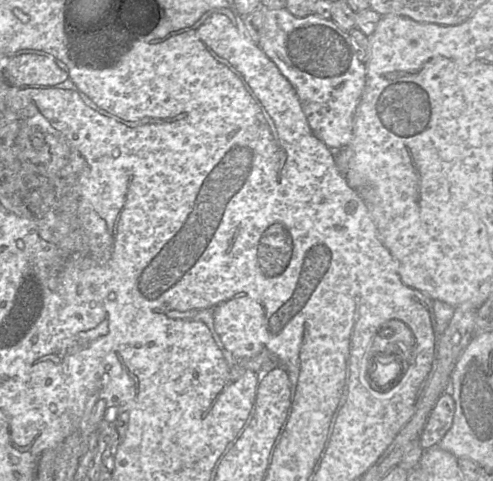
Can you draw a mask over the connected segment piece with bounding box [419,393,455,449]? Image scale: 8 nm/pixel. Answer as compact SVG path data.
M448 393L441 395L431 410L419 439L424 449L439 444L453 424L454 413L453 398Z

